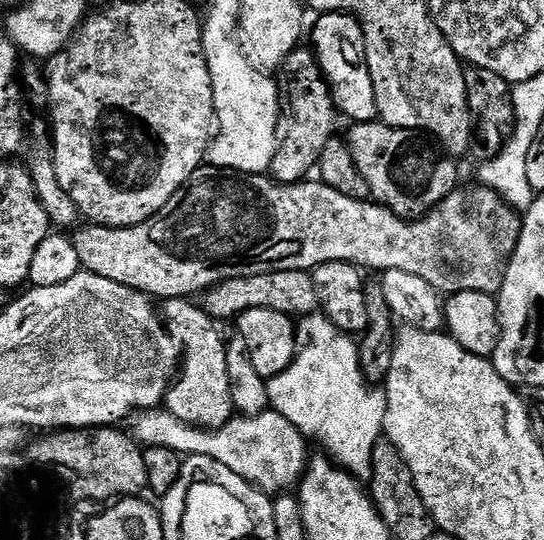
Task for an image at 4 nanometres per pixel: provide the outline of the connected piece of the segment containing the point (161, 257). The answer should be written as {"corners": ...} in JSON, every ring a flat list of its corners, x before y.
{"corners":[[203,165,190,182,171,197,168,205,150,219,135,227,79,226,72,235,74,248,82,262,82,270,91,271,96,277,108,277,108,281,116,281,158,301,194,297,197,291,205,293,218,283,238,277,256,277,260,273,277,271,313,272,328,261,344,261,372,271,370,273,412,273,428,281,434,291,446,297,465,291,499,294,522,232,523,216,509,207,492,188,463,186,433,211,411,221,400,218,379,203,344,197,344,193,336,193,327,183,310,182,283,185,265,174,245,175,224,167]]}

